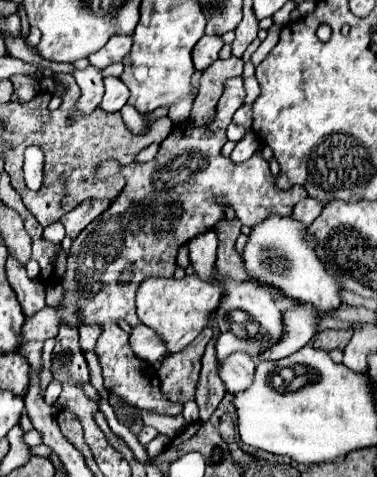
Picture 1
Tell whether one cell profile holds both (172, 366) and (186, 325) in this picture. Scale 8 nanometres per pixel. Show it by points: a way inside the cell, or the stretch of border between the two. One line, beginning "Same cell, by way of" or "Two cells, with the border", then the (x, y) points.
Two cells, with the border (166, 355), (176, 354), (189, 347), (198, 339), (201, 330), (211, 325)

